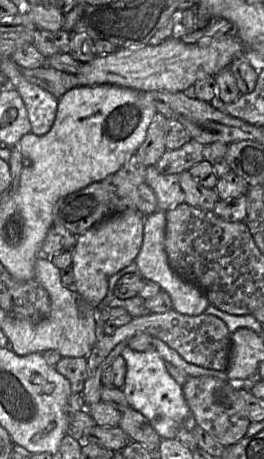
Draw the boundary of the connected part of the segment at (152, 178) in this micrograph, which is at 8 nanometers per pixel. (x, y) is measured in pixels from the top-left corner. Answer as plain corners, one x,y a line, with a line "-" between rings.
155,165
146,167
145,183
157,198
157,211
167,211
184,203
184,193
179,183
179,174
163,175

